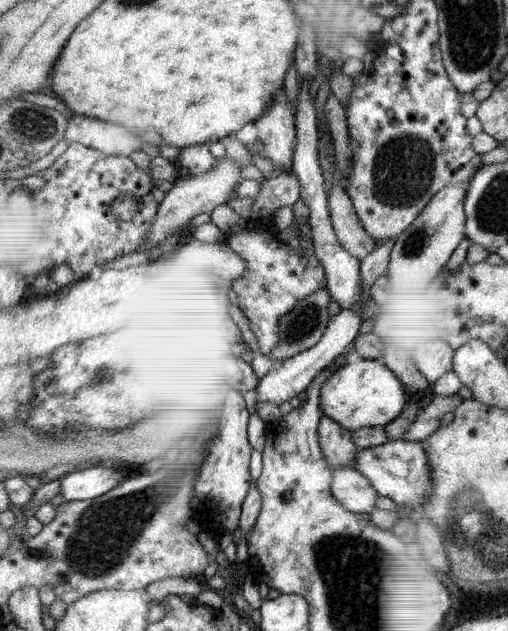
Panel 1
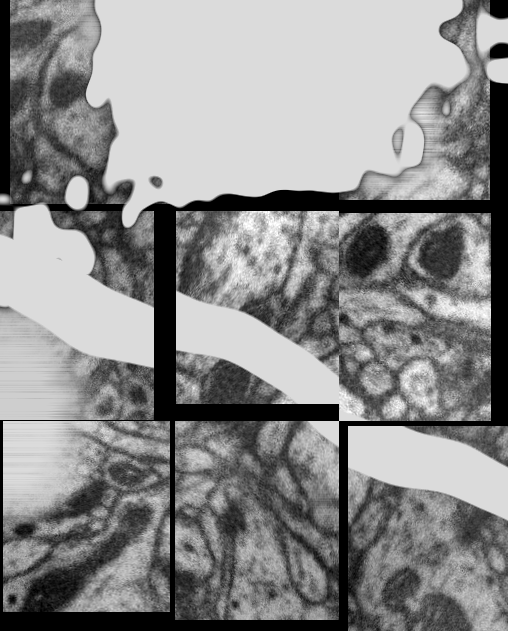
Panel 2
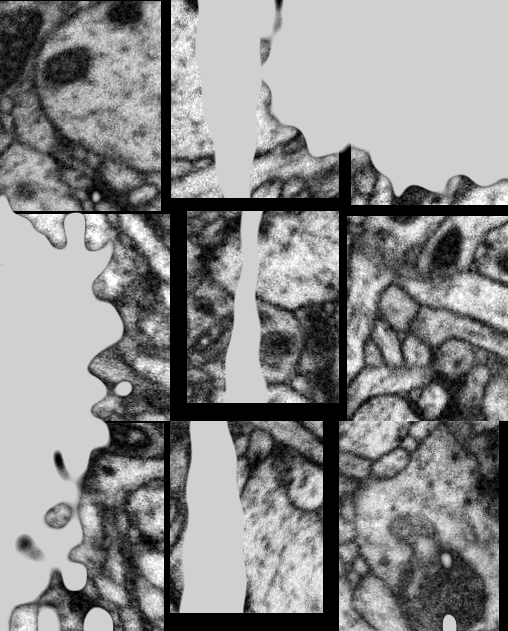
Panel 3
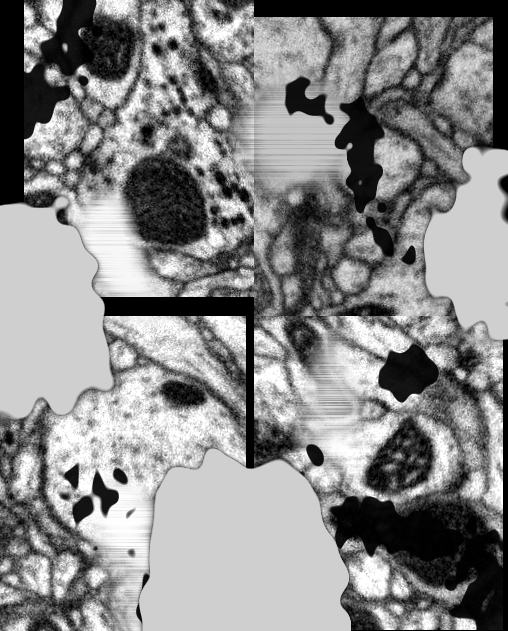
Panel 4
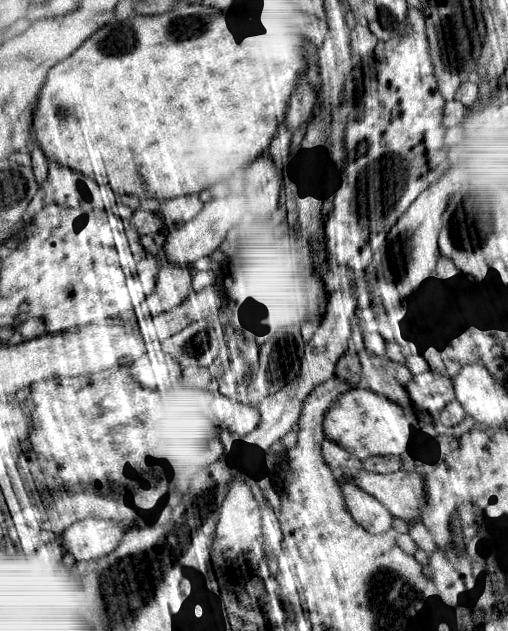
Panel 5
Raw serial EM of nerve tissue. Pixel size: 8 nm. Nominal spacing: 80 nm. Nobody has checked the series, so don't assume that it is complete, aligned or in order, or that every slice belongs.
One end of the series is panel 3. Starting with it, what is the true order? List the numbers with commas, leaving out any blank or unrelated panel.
3, 2, 5, 1, 4

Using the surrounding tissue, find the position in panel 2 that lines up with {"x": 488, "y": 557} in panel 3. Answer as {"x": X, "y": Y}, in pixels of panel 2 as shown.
{"x": 471, "y": 589}

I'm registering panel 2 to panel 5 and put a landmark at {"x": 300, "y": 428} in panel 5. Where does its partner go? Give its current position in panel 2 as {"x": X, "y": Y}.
{"x": 257, "y": 464}

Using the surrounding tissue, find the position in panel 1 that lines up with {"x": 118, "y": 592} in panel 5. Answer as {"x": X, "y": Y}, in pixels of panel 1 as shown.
{"x": 99, "y": 528}

